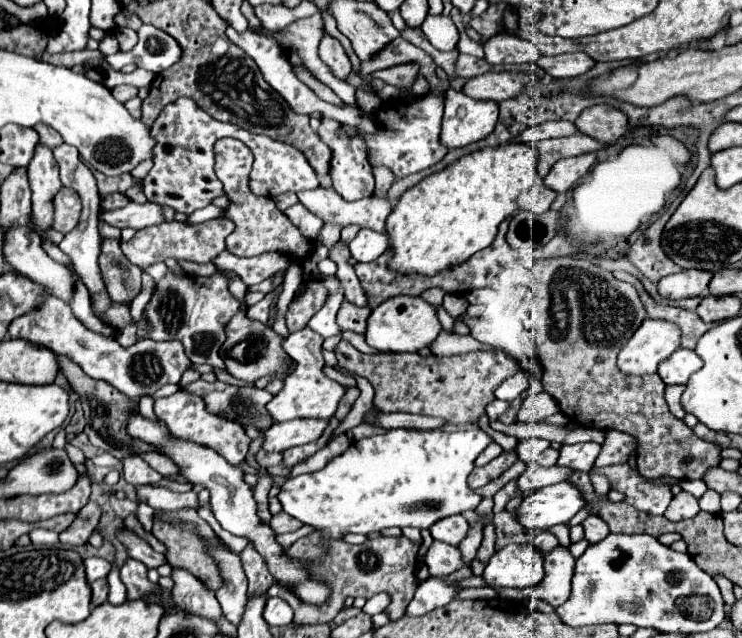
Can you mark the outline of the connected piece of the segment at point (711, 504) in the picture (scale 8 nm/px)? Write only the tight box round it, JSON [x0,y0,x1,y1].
[700,489,720,513]

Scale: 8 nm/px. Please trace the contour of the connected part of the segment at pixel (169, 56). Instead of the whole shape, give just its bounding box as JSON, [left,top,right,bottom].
[106,24,182,73]

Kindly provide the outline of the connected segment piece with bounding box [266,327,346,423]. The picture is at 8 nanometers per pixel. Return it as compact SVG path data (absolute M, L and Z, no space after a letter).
M304 327L302 331L290 333L286 337L286 341L282 343L282 349L298 363L296 371L284 381L284 389L266 405L266 409L270 411L270 415L274 417L274 421L290 421L290 419L306 419L306 417L318 417L318 419L330 419L336 409L338 403L342 399L342 395L346 393L346 389L328 379L324 375L324 357L322 357L322 337L314 335L310 327Z

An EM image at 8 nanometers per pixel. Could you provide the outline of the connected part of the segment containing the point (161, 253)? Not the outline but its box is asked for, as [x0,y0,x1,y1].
[120,219,234,267]

